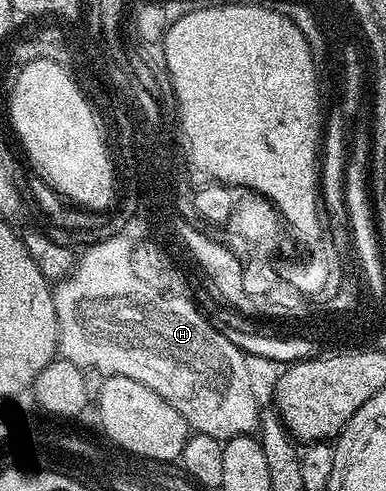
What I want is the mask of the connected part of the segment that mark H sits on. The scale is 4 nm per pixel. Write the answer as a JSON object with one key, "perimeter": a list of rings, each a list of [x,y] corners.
{"perimeter":[[[102,238],[95,239],[91,248],[77,257],[72,273],[53,285],[58,350],[64,352],[64,358],[81,369],[132,378],[148,386],[148,390],[167,400],[194,432],[208,434],[223,442],[233,436],[257,433],[260,400],[247,383],[246,368],[238,355],[238,347],[228,342],[213,323],[209,324],[198,313],[197,303],[162,300],[162,296],[154,296],[142,280],[134,280],[134,272],[130,272],[130,256],[126,256],[126,244],[122,244],[122,252],[102,252],[102,248],[106,248],[106,243]]]}

